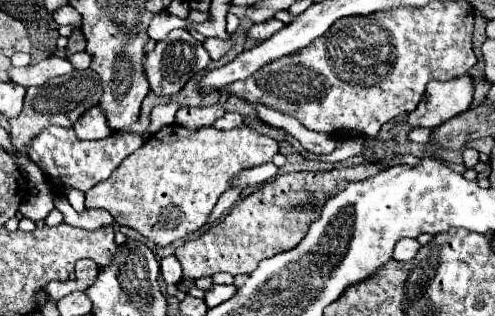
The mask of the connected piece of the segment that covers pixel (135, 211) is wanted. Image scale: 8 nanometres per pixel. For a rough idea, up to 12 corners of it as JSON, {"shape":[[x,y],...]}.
{"shape":[[248,126],[152,134],[86,208],[162,248],[204,226],[276,140]]}

